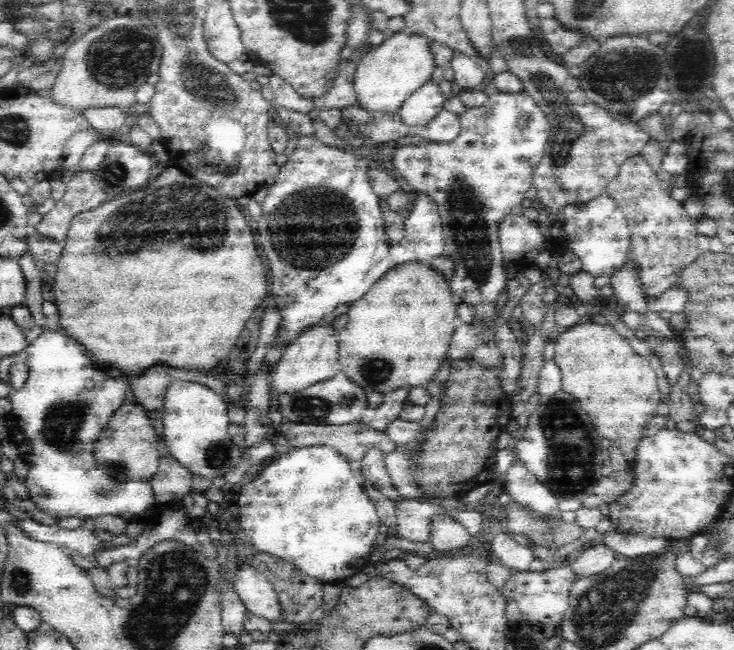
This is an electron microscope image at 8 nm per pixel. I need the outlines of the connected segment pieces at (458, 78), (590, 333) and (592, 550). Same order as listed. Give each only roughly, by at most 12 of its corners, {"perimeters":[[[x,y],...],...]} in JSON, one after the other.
{"perimeters":[[[454,53],[454,87],[478,88],[488,78],[482,60]],[[591,317],[558,330],[562,390],[635,457],[661,402],[628,339]],[[604,544],[586,545],[570,564],[577,579],[606,573],[618,555]]]}

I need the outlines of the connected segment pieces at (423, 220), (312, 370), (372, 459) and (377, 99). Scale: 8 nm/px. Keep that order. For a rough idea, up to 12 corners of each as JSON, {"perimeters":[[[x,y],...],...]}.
{"perimeters":[[[411,191],[402,240],[389,248],[394,263],[430,265],[444,255],[436,203]],[[324,324],[290,341],[269,386],[298,394],[340,372]],[[379,448],[368,450],[358,473],[374,490],[394,502],[392,484]],[[400,30],[362,58],[358,105],[399,112],[431,80],[431,42]]]}

